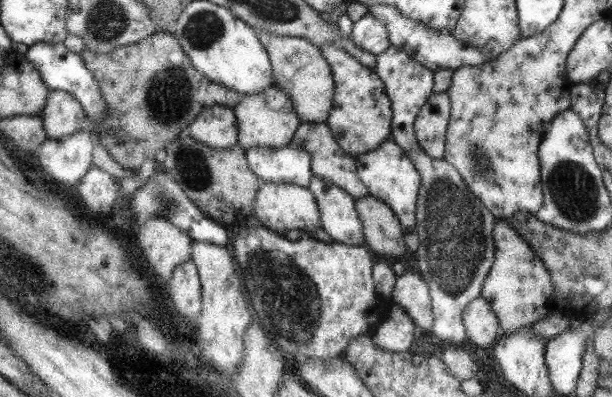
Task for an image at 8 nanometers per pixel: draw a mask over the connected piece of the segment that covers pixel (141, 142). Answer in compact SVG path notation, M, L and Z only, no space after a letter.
M157 31L138 43L109 54L81 51L81 60L99 82L108 108L98 133L99 143L123 169L148 171L155 154L184 133L201 109L215 105L235 108L242 97L217 85L193 68L191 60L171 32Z

